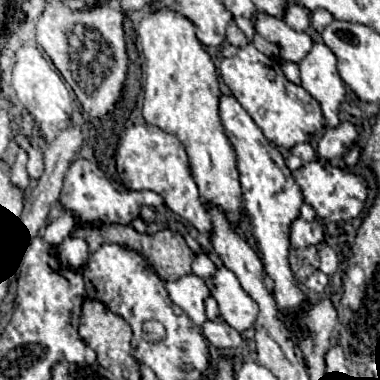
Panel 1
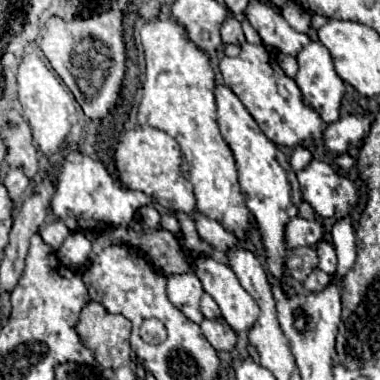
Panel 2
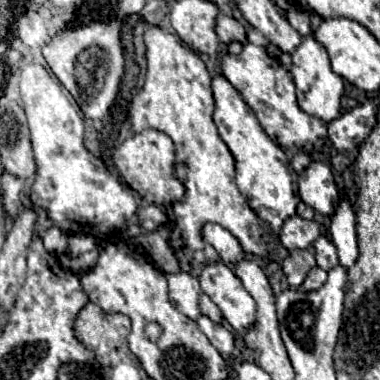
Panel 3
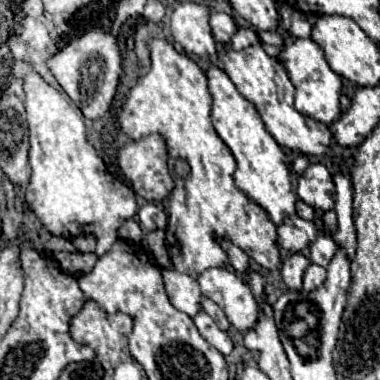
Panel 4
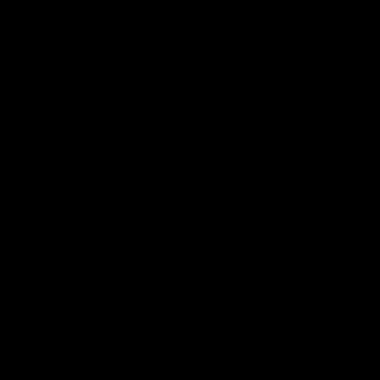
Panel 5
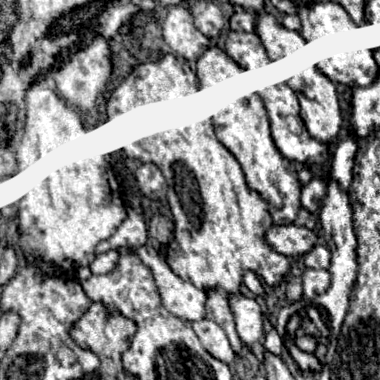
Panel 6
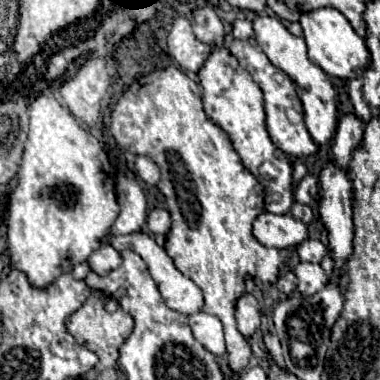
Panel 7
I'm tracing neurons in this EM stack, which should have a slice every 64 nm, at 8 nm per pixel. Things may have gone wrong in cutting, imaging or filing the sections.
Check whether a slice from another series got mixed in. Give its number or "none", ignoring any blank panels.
none

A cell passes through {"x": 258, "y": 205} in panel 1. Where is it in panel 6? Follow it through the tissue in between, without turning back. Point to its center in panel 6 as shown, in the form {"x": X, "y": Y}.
{"x": 240, "y": 120}

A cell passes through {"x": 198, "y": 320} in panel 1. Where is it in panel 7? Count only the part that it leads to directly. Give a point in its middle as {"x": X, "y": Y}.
{"x": 179, "y": 293}

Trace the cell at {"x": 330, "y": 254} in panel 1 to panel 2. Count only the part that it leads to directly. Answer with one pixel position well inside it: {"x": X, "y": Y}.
{"x": 327, "y": 255}

